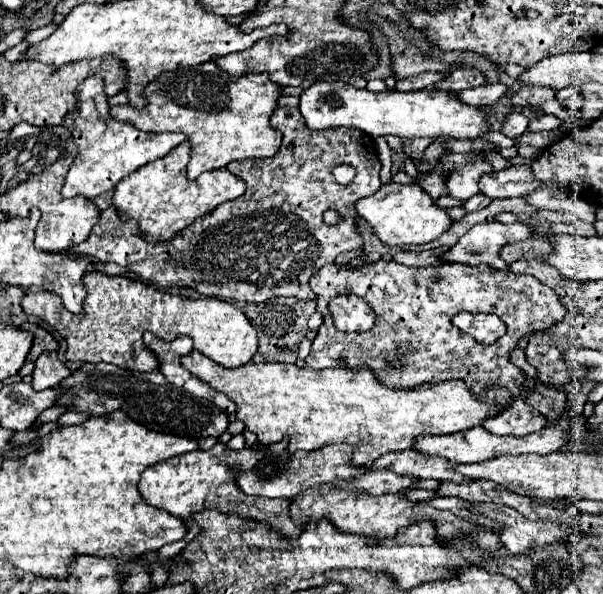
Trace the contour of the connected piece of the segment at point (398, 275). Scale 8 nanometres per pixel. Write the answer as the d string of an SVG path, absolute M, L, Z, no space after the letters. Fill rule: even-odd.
M376 262L370 266L362 266L358 270L348 270L336 264L326 264L320 268L312 278L310 286L316 292L316 302L318 302L318 312L324 314L324 324L318 328L318 336L312 342L312 352L306 358L306 366L314 370L324 370L324 368L334 368L334 366L368 366L374 368L376 376L380 378L382 384L388 384L392 388L416 388L424 382L432 380L464 380L478 396L488 398L488 384L500 384L502 388L512 388L512 396L520 396L520 386L526 382L524 374L520 368L516 368L510 362L510 352L516 348L518 340L534 332L538 328L550 328L556 322L560 322L566 314L564 306L560 304L558 296L538 282L532 276L522 276L514 272L504 272L504 270L494 270L488 264L442 264L442 266L430 266L430 268L408 268L396 262ZM338 294L358 294L366 300L366 304L374 310L376 322L370 330L366 332L342 332L334 326L332 314L328 310L328 302L338 296ZM458 312L492 312L502 318L506 324L506 334L492 346L478 344L472 336L460 332L452 324L452 316Z

